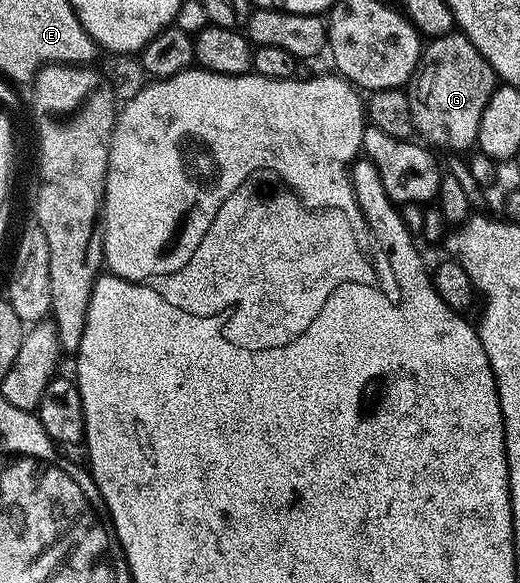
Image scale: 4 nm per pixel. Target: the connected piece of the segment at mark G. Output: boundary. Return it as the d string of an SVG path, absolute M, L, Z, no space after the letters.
M464 32L432 39L421 51L419 69L411 82L409 103L416 133L426 134L441 146L468 151L476 143L483 108L487 108L487 100L491 100L498 85L498 76L488 59Z

